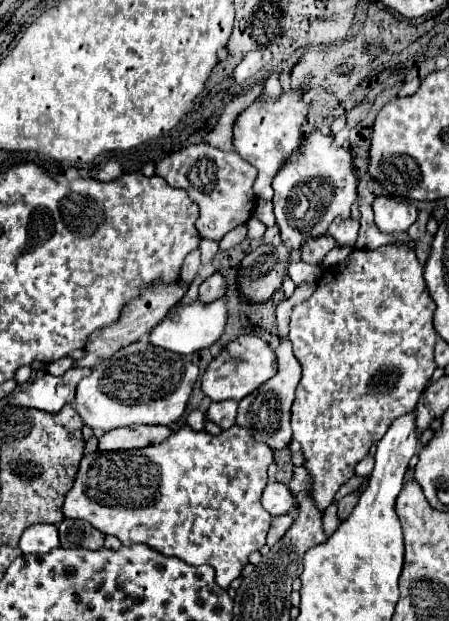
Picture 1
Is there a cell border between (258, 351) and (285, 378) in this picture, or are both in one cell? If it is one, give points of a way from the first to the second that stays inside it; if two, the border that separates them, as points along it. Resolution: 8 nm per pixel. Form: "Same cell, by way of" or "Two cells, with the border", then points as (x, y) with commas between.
Two cells, with the border (239, 402), (245, 399), (246, 395), (258, 390), (258, 387), (261, 387), (274, 377), (278, 368), (275, 351)

